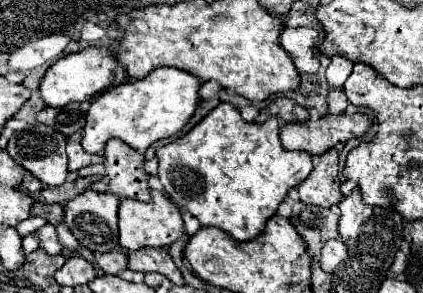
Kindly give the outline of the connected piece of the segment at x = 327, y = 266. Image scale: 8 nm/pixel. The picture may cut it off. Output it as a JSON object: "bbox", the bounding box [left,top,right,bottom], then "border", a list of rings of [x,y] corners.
{"bbox":[320,238,348,272],"border":[[[340,238],[330,240],[330,242],[326,242],[324,248],[322,248],[320,266],[322,266],[324,272],[334,272],[336,266],[338,266],[346,256],[348,256],[348,252],[346,252],[346,244],[344,244]]]}

